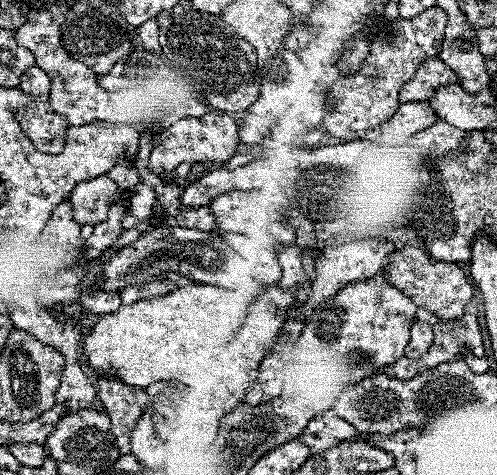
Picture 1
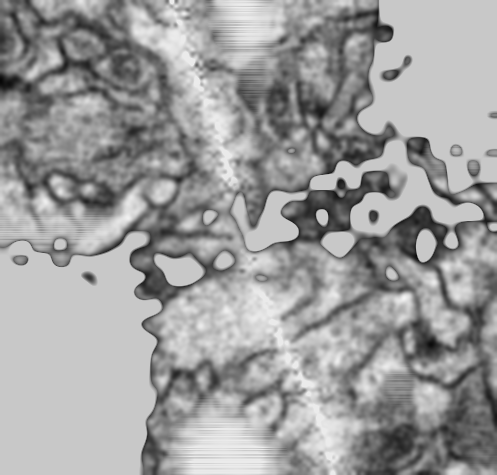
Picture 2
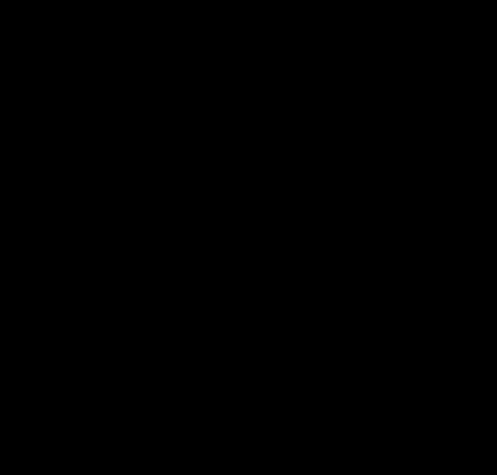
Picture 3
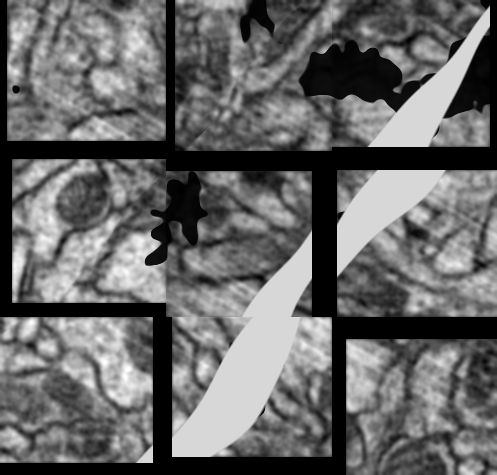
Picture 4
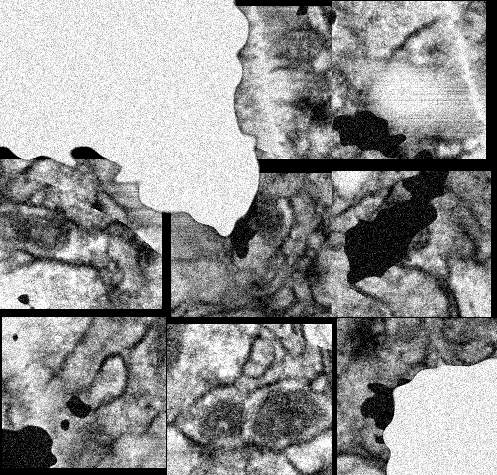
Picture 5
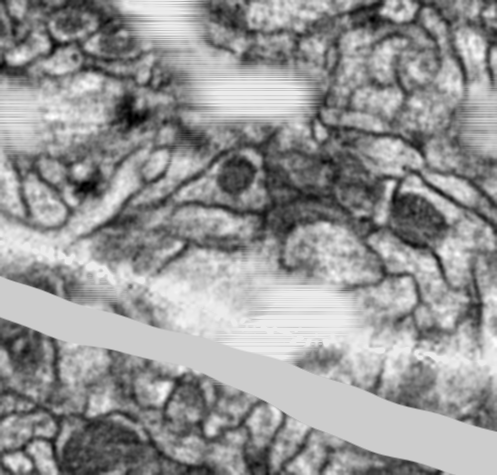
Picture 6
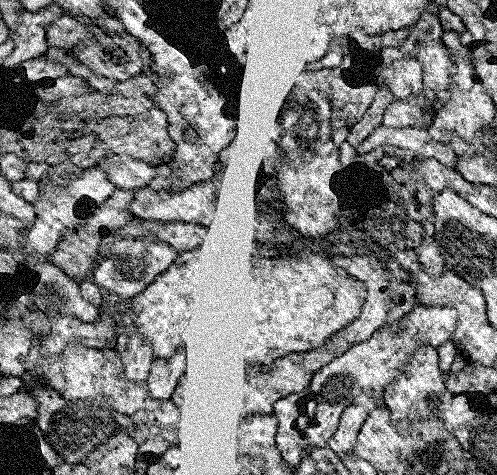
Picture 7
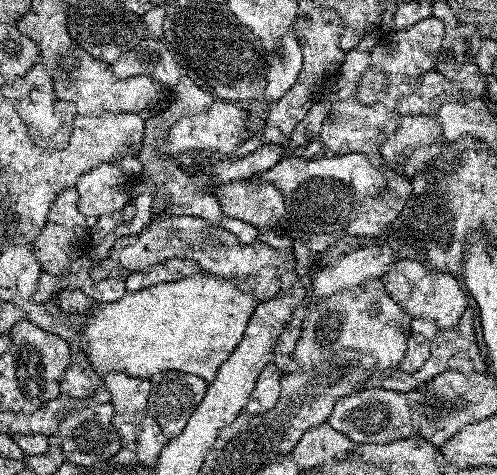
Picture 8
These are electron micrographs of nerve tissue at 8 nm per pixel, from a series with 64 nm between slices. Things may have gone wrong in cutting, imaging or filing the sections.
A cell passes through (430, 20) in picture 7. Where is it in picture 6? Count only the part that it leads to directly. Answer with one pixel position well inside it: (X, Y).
(403, 11)

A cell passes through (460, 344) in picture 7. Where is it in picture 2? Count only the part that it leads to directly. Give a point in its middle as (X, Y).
(447, 325)

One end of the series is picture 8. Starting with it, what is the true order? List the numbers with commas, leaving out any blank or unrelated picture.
8, 1, 5, 4, 6, 2, 7

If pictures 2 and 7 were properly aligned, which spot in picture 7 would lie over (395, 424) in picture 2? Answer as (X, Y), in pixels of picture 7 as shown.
(425, 440)

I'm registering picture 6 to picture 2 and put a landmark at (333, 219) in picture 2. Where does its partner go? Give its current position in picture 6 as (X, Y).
(334, 203)

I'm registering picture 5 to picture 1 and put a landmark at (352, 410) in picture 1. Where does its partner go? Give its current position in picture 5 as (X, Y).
(193, 426)

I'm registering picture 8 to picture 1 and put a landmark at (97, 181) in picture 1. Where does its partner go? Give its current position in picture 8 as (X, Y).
(101, 169)

